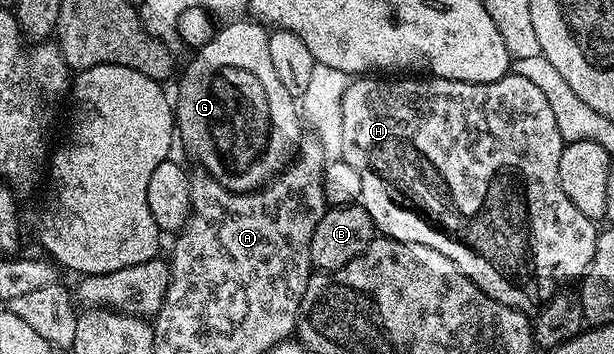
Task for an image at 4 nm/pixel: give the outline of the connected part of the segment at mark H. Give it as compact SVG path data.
M510 72L493 82L459 82L435 76L396 76L391 82L388 78L391 77L353 77L349 81L345 95L342 96L342 132L338 136L339 157L346 164L352 165L362 179L359 205L364 206L366 212L370 212L373 227L385 238L426 244L434 248L434 252L442 252L442 256L454 260L456 267L479 290L486 292L486 296L515 310L531 311L550 301L561 288L583 278L584 273L590 268L590 260L594 260L598 226L593 219L582 216L582 212L574 208L570 196L562 192L562 184L558 180L558 160L562 160L566 143L558 132L558 123L550 109L550 100L546 100L546 92L538 88L538 84L534 84L534 80L530 80L524 72Z

